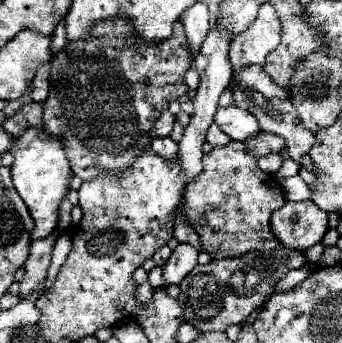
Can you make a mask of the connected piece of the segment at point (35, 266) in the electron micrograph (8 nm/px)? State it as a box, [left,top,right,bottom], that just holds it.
[21,230,59,296]

